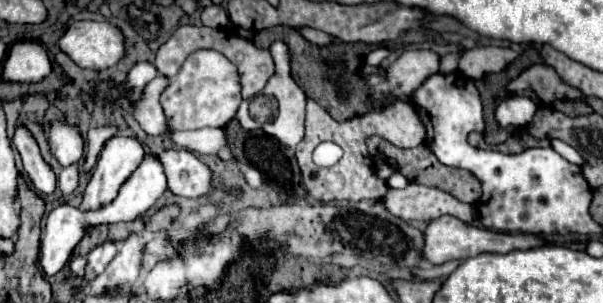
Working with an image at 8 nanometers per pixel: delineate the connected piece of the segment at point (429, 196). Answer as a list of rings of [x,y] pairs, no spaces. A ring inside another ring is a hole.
[[[409,183],[405,189],[389,189],[383,201],[385,207],[403,221],[429,223],[441,215],[453,215],[463,223],[475,221],[473,205],[447,195],[441,189],[425,187],[419,183]]]

